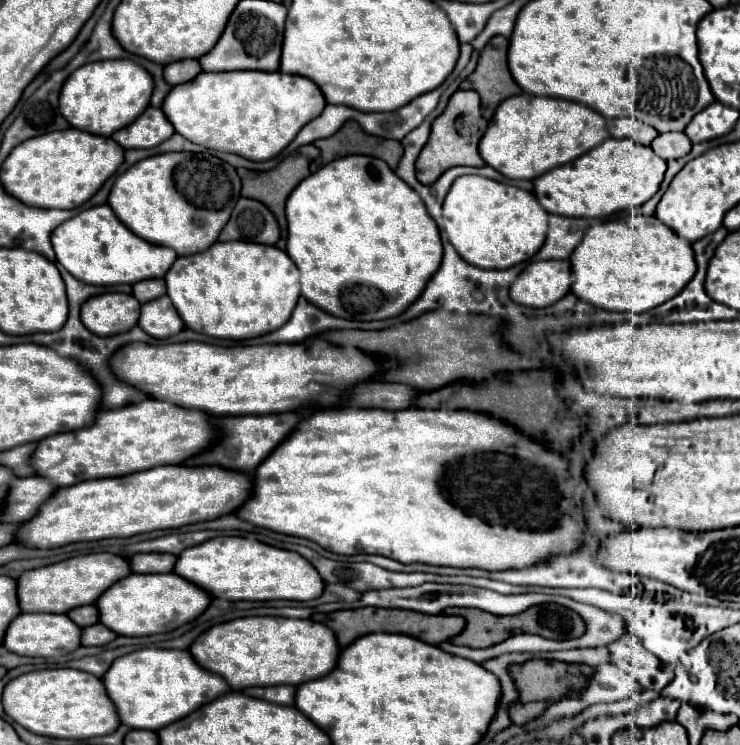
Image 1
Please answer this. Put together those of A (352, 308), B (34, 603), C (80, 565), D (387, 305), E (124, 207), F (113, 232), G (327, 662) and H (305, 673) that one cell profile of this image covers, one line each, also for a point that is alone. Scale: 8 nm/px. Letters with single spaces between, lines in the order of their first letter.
A D
B C
E
F
G H

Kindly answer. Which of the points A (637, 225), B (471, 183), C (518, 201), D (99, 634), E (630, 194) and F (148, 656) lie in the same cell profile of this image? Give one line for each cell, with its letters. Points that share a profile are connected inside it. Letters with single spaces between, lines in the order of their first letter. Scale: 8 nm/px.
A
B C
D
E
F

